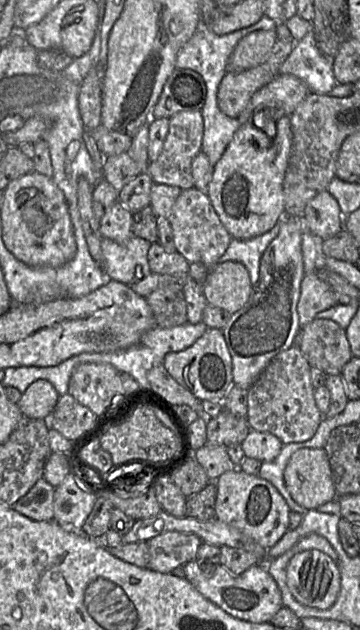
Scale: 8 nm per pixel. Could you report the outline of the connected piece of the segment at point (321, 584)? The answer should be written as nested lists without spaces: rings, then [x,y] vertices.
[[[301,551],[288,562],[287,587],[301,605],[320,610],[329,609],[341,588],[338,564],[319,551]]]

